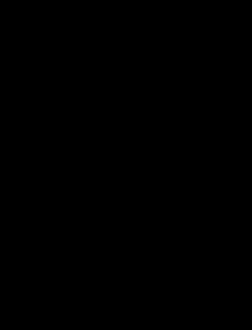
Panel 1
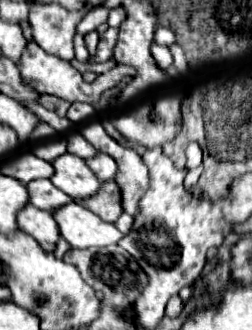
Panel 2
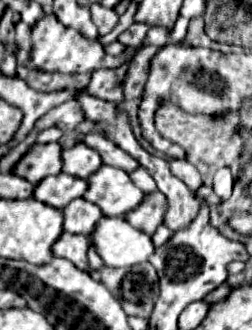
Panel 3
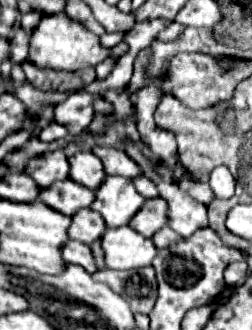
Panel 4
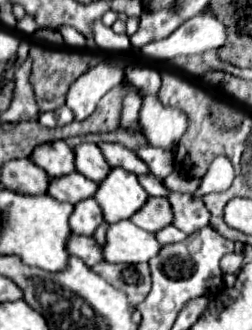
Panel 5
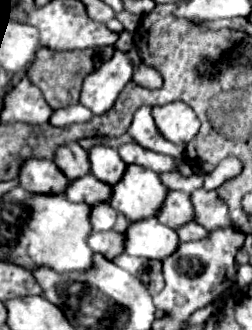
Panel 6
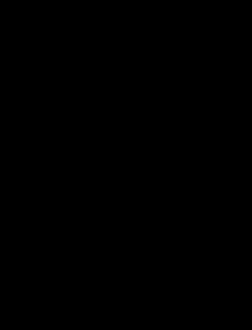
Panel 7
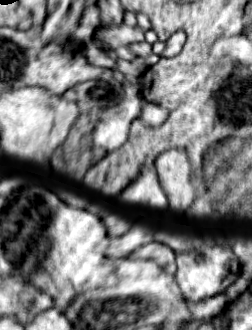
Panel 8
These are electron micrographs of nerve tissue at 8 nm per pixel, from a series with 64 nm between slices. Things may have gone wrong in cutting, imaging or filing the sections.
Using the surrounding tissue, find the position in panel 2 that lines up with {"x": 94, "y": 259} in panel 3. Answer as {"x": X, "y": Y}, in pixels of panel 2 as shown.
{"x": 67, "y": 242}

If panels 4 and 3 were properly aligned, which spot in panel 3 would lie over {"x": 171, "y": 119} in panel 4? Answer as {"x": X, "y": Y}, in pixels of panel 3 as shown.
{"x": 172, "y": 118}

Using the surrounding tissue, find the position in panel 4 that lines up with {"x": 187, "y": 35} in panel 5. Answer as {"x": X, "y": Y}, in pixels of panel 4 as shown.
{"x": 193, "y": 12}

